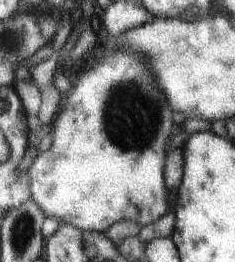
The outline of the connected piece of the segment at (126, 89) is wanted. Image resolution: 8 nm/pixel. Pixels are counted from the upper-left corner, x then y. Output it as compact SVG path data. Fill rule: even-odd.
M108 50L104 57L98 59L96 63L94 63L93 58L92 63L86 61L86 67L82 71L78 81L74 84L74 89L70 93L70 96L62 99L60 109L54 119L51 132L53 142L50 149L40 153L34 153L30 159L31 165L28 167L28 173L29 182L31 183L32 199L42 210L42 213L45 213L45 217L57 219L59 222L64 222L65 224L70 224L86 231L105 232L112 223L122 221L124 217L128 221L134 221L134 223L138 223L143 227L154 223L162 215L166 214L170 207L168 207L168 189L166 189L164 171L162 169L164 169L164 145L166 145L166 139L168 139L170 127L172 127L172 111L170 111L170 108L169 103L165 101L163 91L158 89L157 81L154 81L152 73L146 69L142 55L128 51L112 52Z

